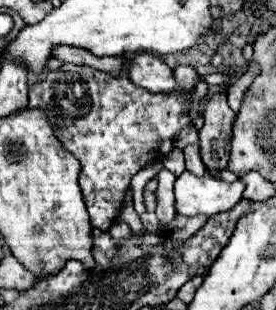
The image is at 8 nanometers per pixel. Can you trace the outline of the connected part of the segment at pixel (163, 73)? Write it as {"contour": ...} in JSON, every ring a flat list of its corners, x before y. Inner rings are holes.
{"contour":[[137,54,129,68,129,78,133,84,159,94,177,92,177,80,173,70,153,54]]}

